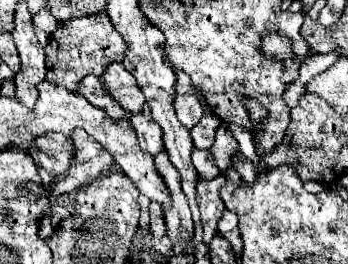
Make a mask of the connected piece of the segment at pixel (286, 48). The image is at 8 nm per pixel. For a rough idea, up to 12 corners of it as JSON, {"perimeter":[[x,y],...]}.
{"perimeter":[[283,34],[263,36],[263,54],[267,58],[293,58],[291,40]]}

